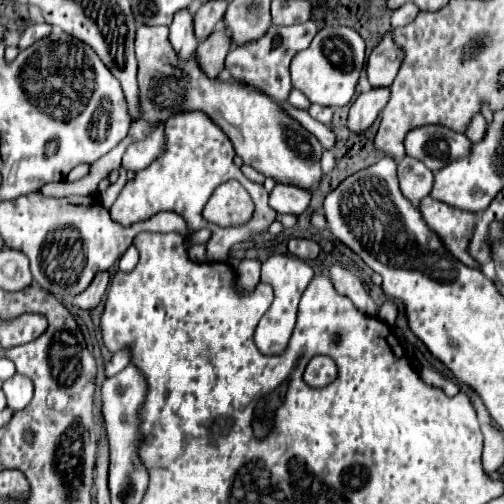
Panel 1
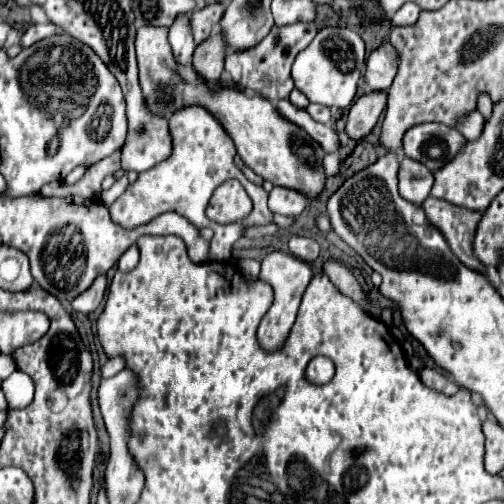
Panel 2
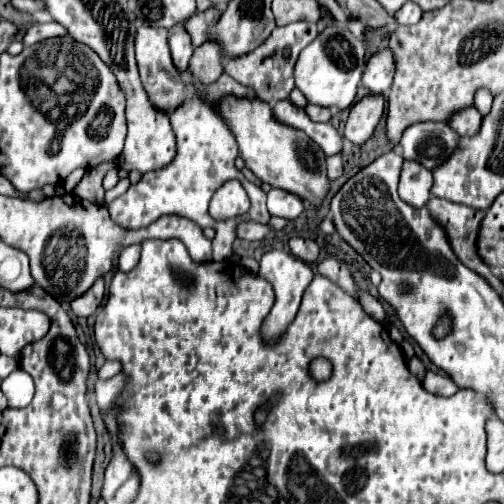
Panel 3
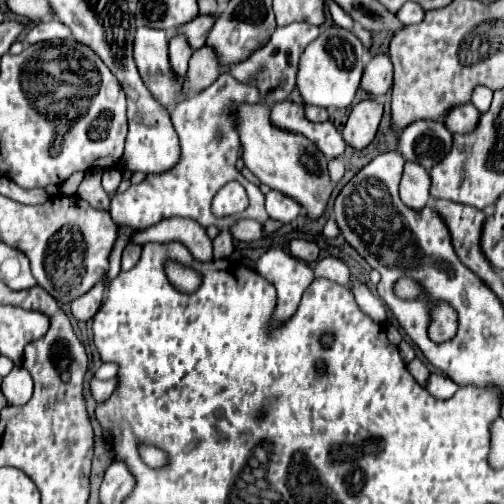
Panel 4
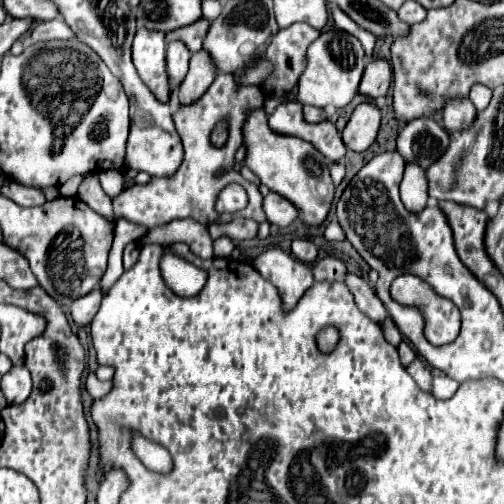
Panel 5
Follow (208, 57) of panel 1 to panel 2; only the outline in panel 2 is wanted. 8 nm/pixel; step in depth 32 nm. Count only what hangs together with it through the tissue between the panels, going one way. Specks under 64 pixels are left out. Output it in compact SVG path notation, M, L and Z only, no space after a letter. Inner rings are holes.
M214 34L208 40L204 40L200 46L196 46L192 66L202 76L202 80L214 84L220 80L224 72L224 56L226 56L224 40L222 36Z

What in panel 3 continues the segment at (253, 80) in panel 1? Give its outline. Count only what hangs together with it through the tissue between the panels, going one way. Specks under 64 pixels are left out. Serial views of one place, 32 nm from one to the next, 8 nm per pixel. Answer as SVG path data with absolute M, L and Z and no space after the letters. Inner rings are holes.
M292 22L288 26L274 28L270 38L262 46L258 46L254 52L250 52L246 56L240 56L240 58L226 60L224 62L224 72L228 76L232 76L234 80L238 80L240 84L244 84L248 88L254 88L256 96L272 106L280 100L286 100L290 96L290 92L294 90L294 64L296 64L300 52L316 36L318 36L318 26L310 24L310 22Z

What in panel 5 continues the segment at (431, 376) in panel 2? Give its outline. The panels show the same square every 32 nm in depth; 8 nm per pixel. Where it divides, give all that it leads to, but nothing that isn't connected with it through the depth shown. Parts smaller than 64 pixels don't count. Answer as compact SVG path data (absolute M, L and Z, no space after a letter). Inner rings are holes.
M436 376L432 384L432 394L436 398L450 398L458 390L458 382L448 376Z

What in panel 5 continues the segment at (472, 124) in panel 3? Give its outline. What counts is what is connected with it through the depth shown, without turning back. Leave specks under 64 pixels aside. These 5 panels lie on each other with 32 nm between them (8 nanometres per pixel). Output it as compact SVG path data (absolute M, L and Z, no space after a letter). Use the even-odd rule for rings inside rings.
M450 100L442 110L442 126L446 130L468 128L476 116L476 108L470 100Z

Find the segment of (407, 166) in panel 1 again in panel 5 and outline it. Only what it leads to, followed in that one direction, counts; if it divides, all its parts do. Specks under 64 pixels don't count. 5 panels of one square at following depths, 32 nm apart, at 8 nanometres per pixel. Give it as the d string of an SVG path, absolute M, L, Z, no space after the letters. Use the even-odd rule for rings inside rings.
M406 164L404 178L400 182L400 198L408 212L422 212L428 206L428 184L424 170L416 164Z

